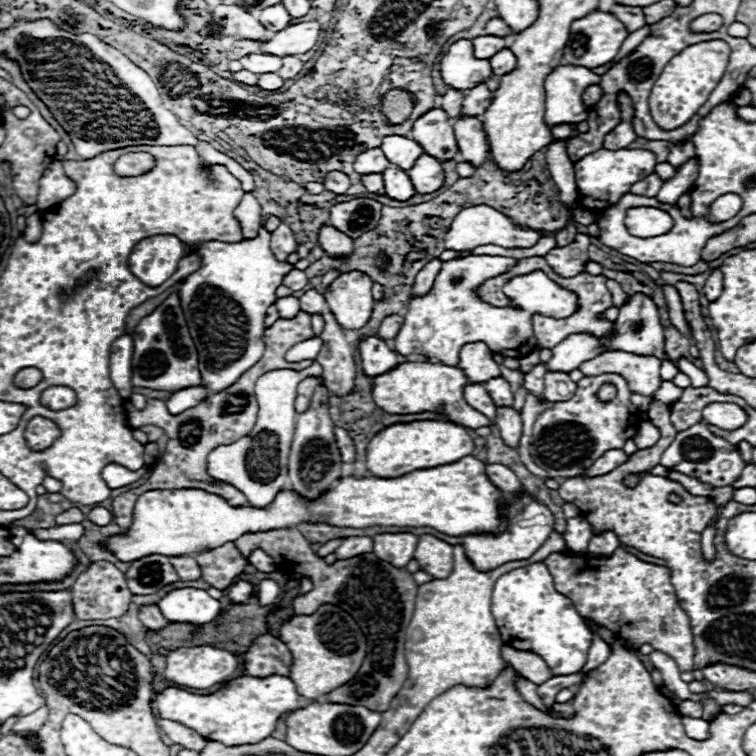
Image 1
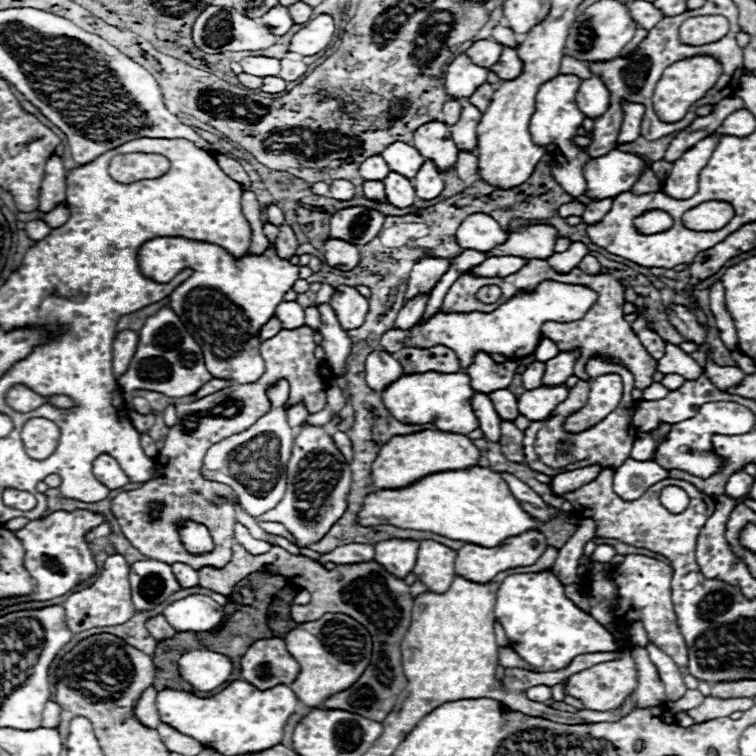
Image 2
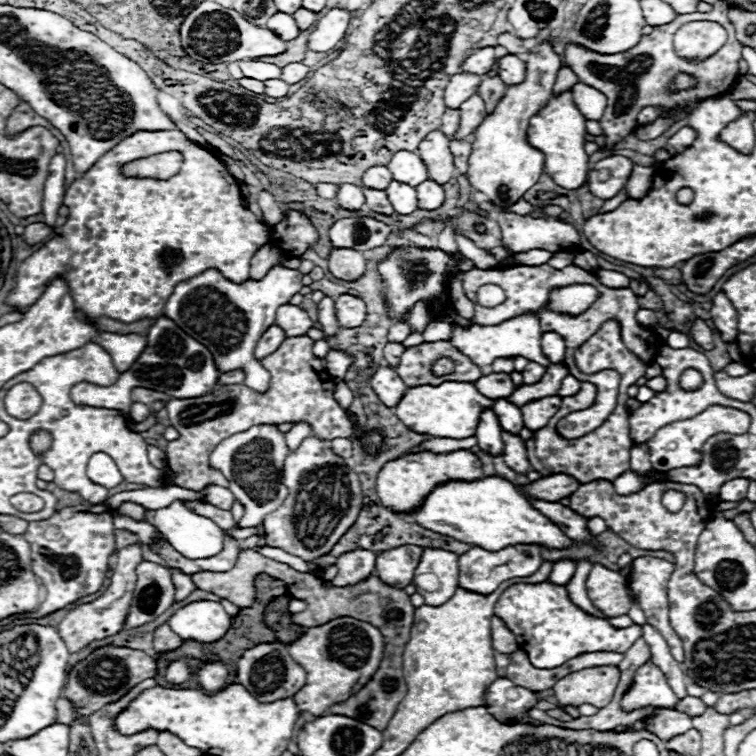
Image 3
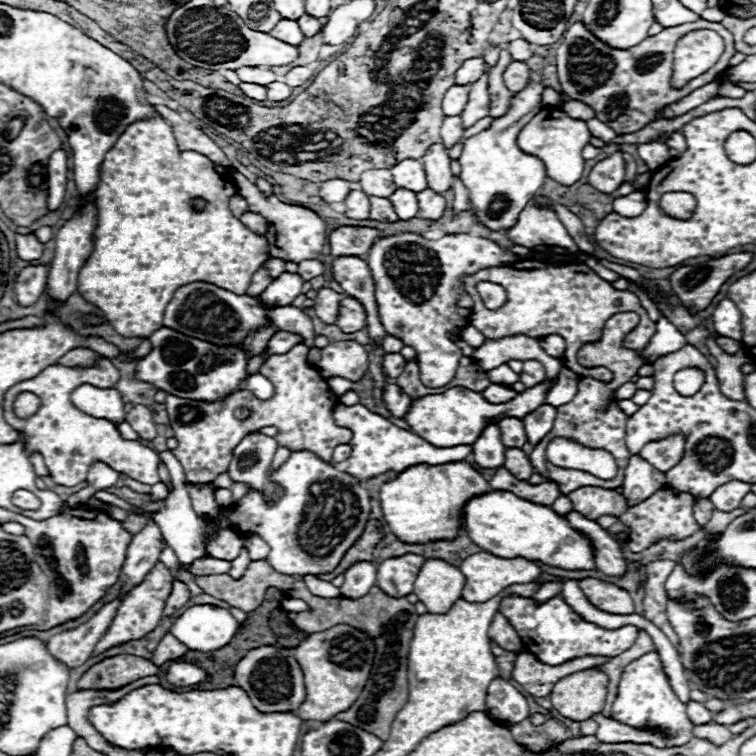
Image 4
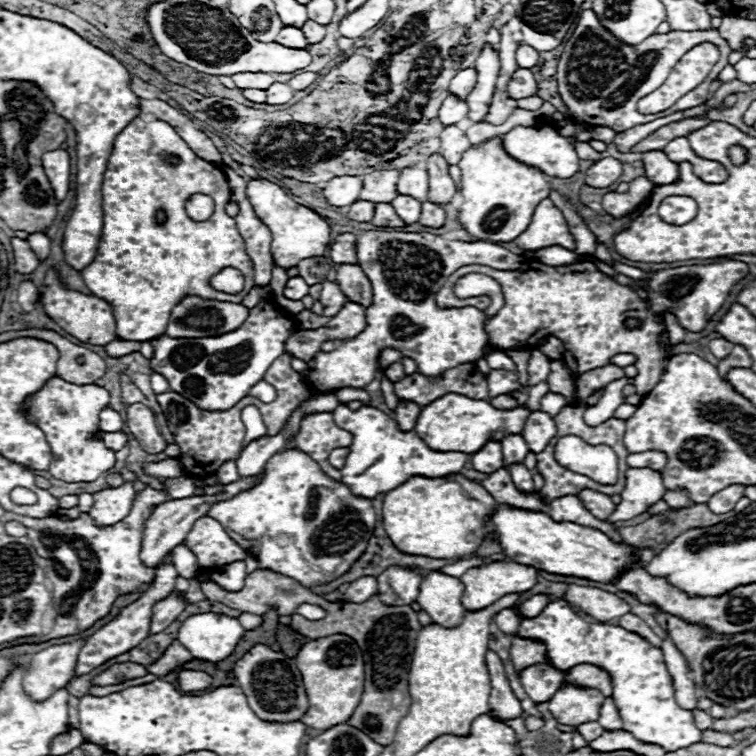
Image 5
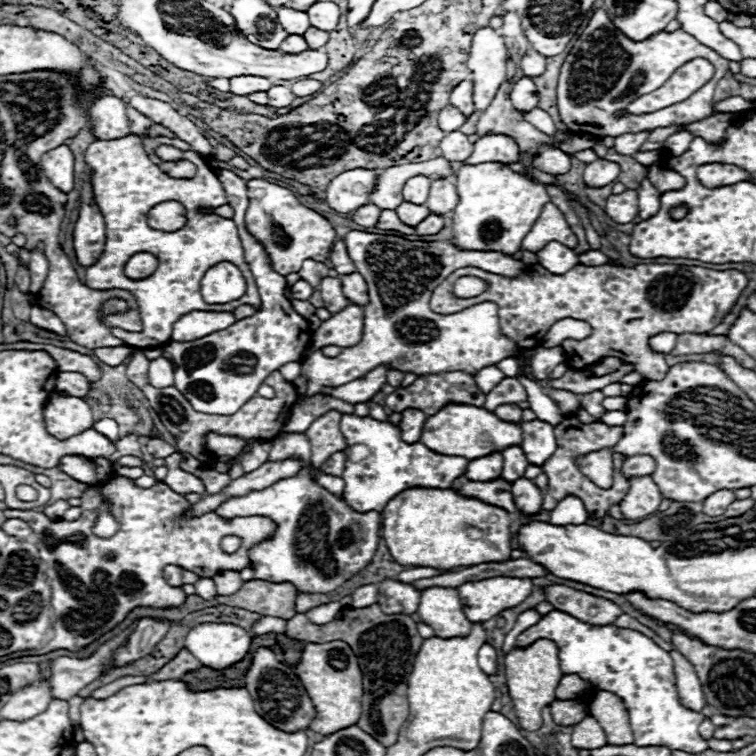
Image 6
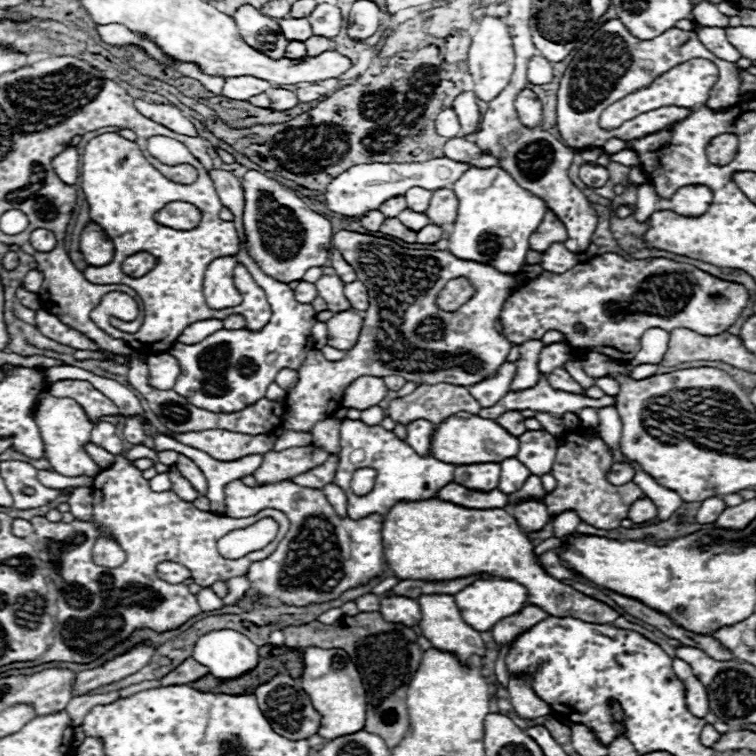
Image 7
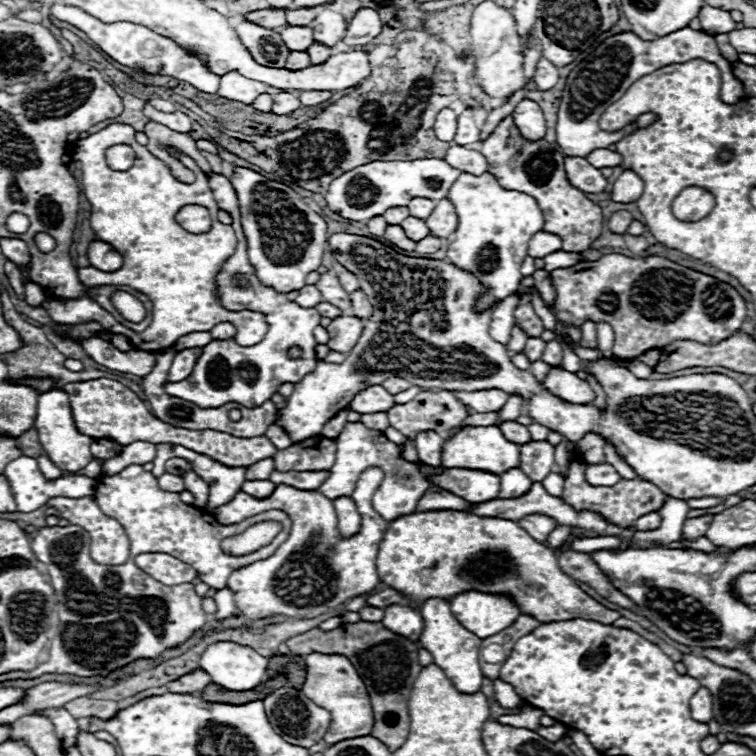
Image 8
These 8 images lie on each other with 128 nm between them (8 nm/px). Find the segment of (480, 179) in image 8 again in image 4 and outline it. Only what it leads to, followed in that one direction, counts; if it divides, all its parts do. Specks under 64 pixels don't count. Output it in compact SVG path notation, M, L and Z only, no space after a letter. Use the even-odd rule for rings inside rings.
M530 80L530 84L522 92L512 96L512 106L504 116L496 118L488 130L468 138L462 146L462 154L458 158L462 166L460 178L470 192L470 206L476 220L482 222L482 226L486 226L488 230L512 228L518 222L520 212L528 206L528 202L546 182L544 164L538 158L520 152L516 144L516 136L522 130L522 126L526 126L542 108L542 90L542 84Z

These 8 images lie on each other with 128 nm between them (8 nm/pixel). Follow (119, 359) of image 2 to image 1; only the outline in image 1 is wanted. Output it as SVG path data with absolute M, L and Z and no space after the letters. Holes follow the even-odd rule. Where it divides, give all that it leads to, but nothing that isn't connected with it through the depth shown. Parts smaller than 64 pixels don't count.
M124 334L116 339L111 348L110 353L110 378L116 386L116 390L120 392L122 398L128 398L132 394L132 384L130 384L130 376L132 376L132 336Z

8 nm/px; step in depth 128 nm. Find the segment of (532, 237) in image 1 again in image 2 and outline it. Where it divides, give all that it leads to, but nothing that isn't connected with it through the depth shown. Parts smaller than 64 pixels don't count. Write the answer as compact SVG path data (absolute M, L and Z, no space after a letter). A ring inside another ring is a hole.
M472 214L458 228L458 242L464 248L488 252L506 240L506 232L488 214Z

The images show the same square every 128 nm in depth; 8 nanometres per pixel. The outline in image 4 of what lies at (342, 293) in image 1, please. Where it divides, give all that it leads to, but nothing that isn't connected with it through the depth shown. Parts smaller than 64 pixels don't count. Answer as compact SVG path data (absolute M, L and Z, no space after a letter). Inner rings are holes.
M344 298L340 302L340 310L338 310L338 318L336 318L336 326L350 334L350 332L358 332L366 326L366 312L364 306L356 300L356 298Z

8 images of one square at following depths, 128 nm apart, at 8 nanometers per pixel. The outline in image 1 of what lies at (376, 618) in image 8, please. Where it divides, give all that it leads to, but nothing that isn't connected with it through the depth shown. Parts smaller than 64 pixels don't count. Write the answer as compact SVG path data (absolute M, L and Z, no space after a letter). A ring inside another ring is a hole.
M352 536L352 538L342 540L342 544L336 548L334 554L338 560L348 560L348 558L354 558L354 556L360 556L366 552L372 552L372 538Z

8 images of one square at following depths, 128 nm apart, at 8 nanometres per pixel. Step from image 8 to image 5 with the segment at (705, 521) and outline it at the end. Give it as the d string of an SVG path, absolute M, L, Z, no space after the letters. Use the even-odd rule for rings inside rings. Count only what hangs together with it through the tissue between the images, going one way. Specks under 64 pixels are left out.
M732 484L728 488L724 488L722 492L716 492L708 502L706 506L710 508L710 512L714 514L726 514L734 508L734 504L742 498L742 492L744 492L744 486L742 484Z

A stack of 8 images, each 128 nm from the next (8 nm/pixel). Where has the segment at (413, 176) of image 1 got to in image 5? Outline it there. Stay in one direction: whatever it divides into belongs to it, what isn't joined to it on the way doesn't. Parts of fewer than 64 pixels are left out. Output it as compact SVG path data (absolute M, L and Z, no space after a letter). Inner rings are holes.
M424 202L422 216L420 216L418 224L428 226L428 228L440 228L440 226L444 226L444 218L446 218L446 212L442 206L432 204L432 202Z

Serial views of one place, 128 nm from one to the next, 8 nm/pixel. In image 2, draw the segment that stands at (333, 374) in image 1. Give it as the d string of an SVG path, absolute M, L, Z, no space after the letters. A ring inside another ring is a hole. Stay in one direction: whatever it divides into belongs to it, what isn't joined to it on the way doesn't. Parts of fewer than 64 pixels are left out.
M320 304L320 334L322 334L322 348L326 352L326 362L334 368L336 376L344 374L344 360L350 354L350 338L346 330L338 324L338 318L330 304Z

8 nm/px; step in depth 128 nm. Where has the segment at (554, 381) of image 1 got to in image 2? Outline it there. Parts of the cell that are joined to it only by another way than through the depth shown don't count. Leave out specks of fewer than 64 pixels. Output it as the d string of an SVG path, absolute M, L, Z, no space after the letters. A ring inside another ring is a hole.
M542 386L542 388L534 388L534 392L524 392L518 398L518 410L522 416L526 416L530 422L532 420L546 420L546 416L550 416L550 412L554 412L554 408L564 402L568 396L568 388L562 386Z

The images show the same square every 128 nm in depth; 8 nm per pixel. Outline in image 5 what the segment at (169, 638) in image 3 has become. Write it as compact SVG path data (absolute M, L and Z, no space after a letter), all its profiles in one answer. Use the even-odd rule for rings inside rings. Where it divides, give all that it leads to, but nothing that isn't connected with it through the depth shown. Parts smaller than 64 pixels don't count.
M174 642L174 644L164 652L164 656L162 656L158 662L154 662L154 664L148 666L148 672L154 674L154 676L158 676L158 678L162 678L162 676L170 674L172 670L178 670L182 664L186 664L186 662L190 662L190 660L194 660L194 656L192 656L182 644Z

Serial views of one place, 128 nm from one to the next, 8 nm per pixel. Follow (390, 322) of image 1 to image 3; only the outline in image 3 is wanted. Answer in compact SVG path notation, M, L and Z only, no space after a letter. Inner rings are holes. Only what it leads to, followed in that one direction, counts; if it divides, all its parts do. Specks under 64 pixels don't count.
M388 342L386 348L384 348L384 360L386 360L386 364L392 366L392 368L396 368L400 364L402 352L404 352L404 346L402 344L390 344Z

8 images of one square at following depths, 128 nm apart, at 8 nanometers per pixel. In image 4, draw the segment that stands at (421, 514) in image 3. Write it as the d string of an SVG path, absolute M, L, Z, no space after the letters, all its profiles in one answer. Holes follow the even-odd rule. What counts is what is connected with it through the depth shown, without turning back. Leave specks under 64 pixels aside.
M492 490L472 498L464 514L466 534L486 552L500 558L528 558L562 570L596 570L594 550L588 536L574 530L566 518L558 516L550 506L532 504L512 492Z

